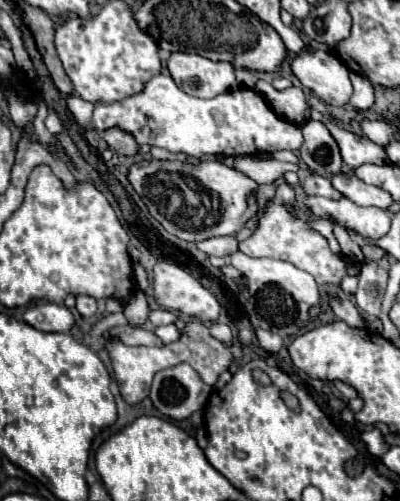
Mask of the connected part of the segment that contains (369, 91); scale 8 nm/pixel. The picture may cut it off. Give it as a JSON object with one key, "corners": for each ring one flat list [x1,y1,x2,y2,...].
{"corners":[[351,73,351,83,355,87,353,95,351,95,351,107,357,109,357,111,365,111,373,105,375,101,375,95,373,95,373,87,371,83,367,81,367,77,363,75,357,75,357,73]]}

